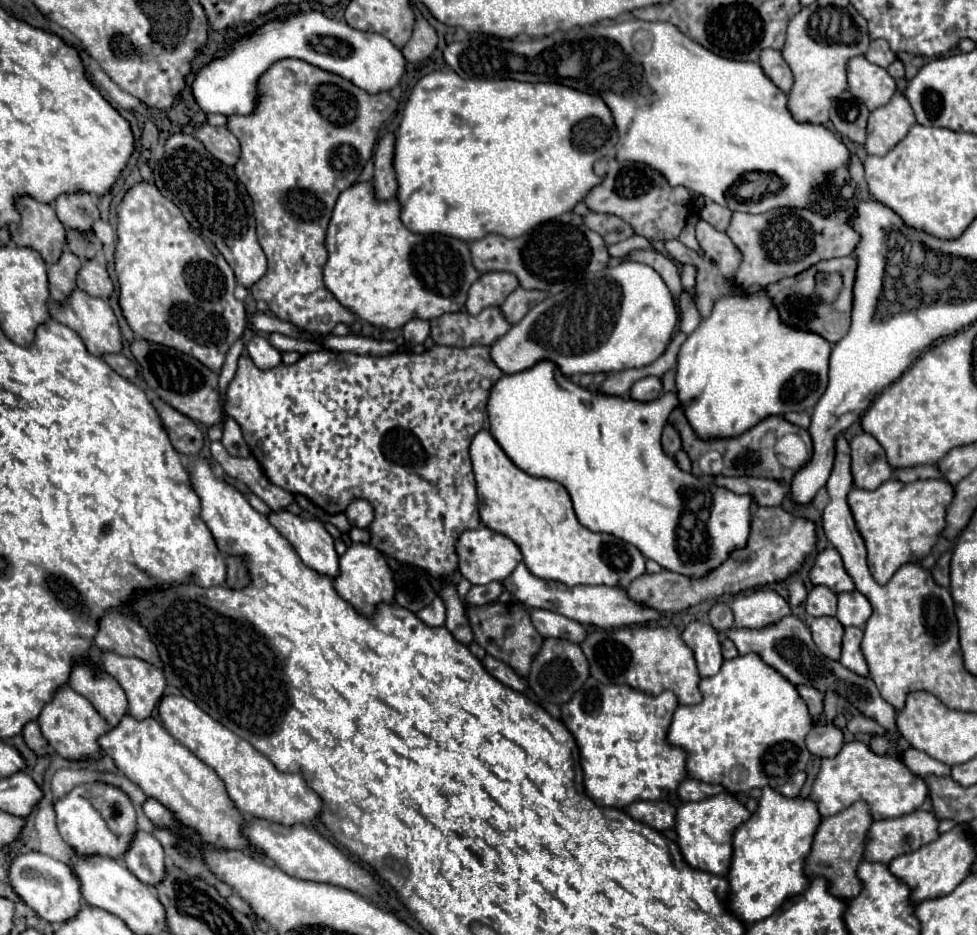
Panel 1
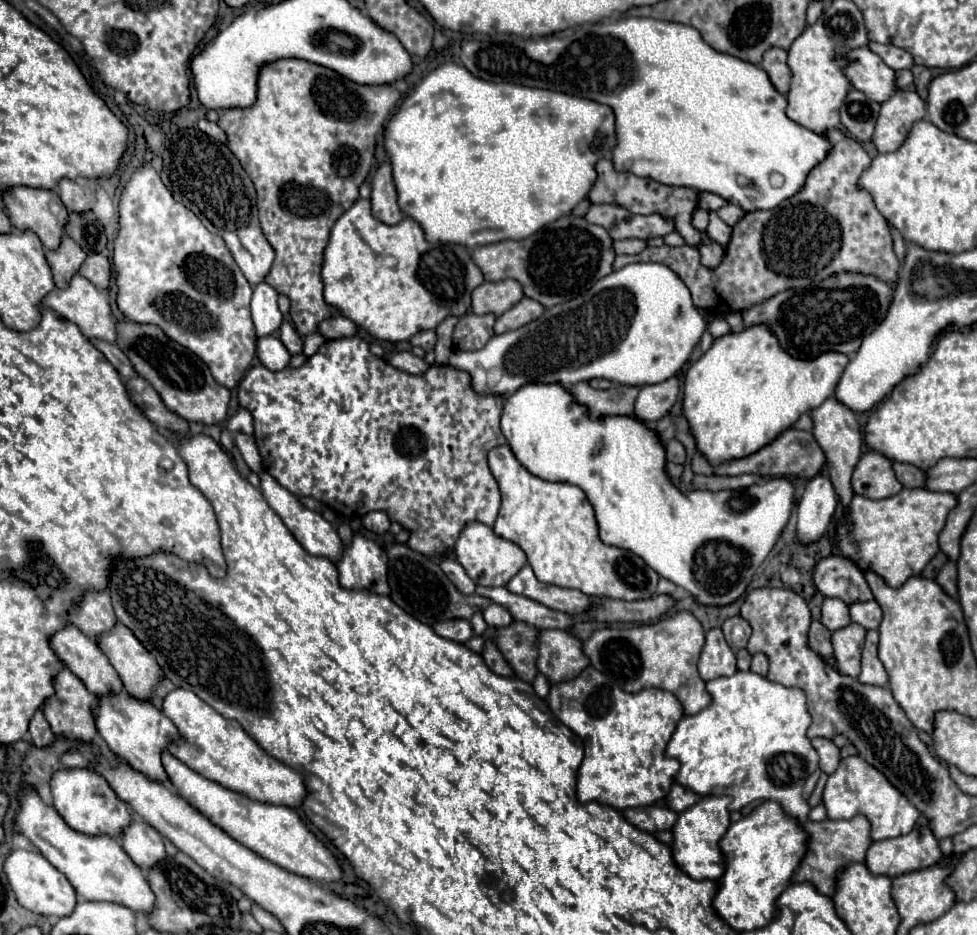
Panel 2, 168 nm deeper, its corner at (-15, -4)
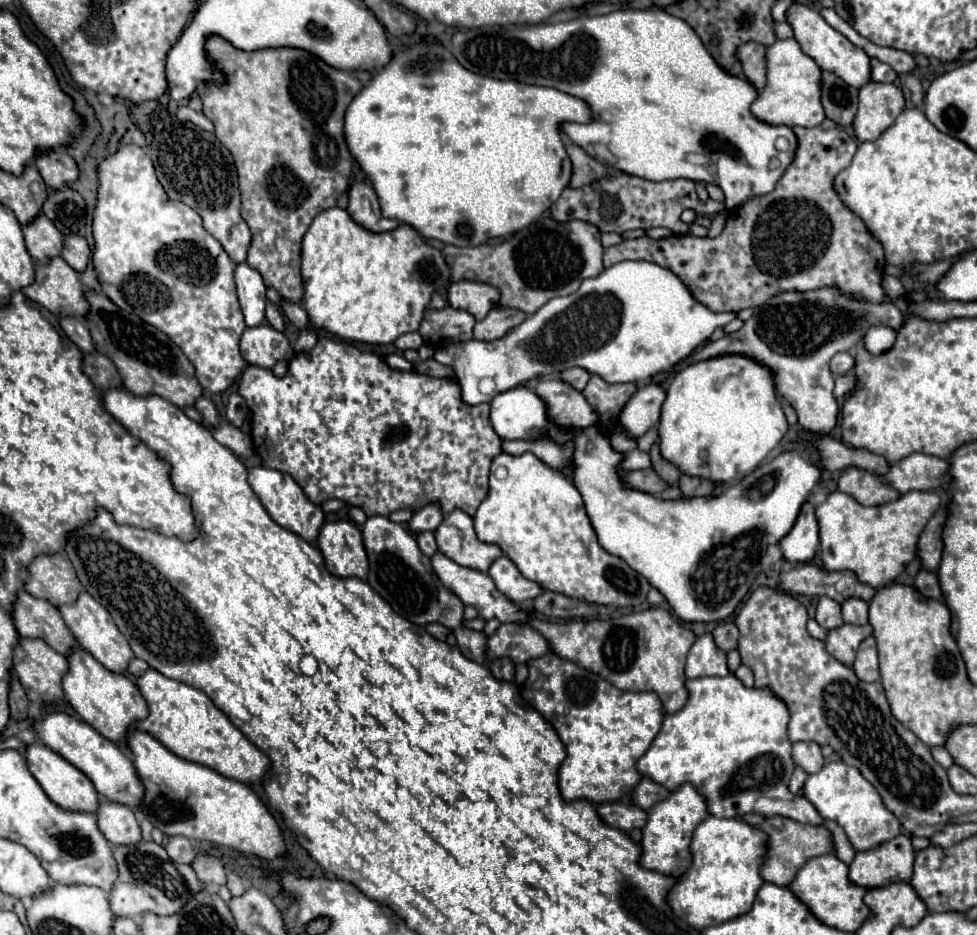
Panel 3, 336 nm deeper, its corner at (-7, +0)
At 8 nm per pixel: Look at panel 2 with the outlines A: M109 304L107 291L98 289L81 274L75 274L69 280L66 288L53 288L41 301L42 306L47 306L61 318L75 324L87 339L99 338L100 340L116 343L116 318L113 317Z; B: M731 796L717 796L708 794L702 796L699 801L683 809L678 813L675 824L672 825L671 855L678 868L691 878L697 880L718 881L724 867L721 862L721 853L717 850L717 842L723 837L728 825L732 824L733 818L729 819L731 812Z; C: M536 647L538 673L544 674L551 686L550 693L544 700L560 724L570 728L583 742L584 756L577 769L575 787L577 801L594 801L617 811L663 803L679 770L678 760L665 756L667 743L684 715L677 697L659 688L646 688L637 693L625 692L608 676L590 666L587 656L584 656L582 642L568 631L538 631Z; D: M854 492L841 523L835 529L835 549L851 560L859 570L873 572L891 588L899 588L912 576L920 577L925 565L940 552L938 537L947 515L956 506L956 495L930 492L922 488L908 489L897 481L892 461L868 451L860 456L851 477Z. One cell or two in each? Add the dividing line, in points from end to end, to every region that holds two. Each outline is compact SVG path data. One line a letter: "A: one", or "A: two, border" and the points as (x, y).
A: one
B: one
C: two, border (589, 665), (570, 679), (558, 682), (552, 681), (550, 683)
D: two, border (904, 489), (901, 489), (894, 495), (881, 499), (854, 495)

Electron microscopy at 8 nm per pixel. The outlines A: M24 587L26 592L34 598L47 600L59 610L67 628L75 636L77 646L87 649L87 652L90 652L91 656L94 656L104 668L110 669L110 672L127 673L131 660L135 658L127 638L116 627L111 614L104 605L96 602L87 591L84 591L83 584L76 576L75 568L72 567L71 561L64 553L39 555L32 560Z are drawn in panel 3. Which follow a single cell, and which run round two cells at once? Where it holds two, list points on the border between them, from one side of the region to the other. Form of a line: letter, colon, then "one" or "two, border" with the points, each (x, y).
A: two, border (84, 591), (73, 603), (63, 604), (58, 609)

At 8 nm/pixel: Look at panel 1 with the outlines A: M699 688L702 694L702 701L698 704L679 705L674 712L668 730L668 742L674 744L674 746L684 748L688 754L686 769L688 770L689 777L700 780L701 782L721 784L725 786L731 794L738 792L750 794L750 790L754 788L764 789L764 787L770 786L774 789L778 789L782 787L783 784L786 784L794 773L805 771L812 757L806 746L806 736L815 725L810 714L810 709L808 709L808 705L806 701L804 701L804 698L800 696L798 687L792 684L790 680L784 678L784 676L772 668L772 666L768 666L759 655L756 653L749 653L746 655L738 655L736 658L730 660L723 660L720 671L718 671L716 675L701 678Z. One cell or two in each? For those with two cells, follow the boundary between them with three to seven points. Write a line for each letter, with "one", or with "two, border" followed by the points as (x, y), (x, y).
A: one

